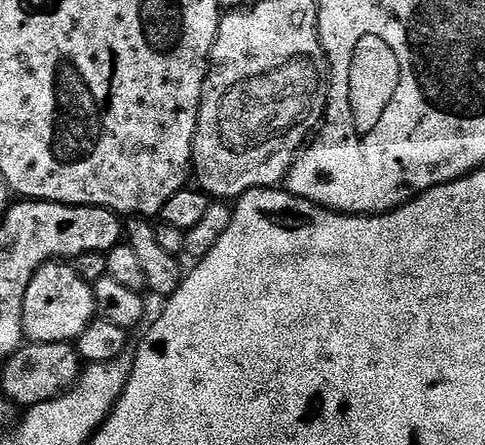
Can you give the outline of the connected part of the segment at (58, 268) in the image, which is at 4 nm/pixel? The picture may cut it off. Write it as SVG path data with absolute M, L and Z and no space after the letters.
M49 262L42 265L34 274L26 290L22 322L24 335L31 343L75 342L90 326L96 316L96 303L92 284L79 277L77 269L68 262Z

